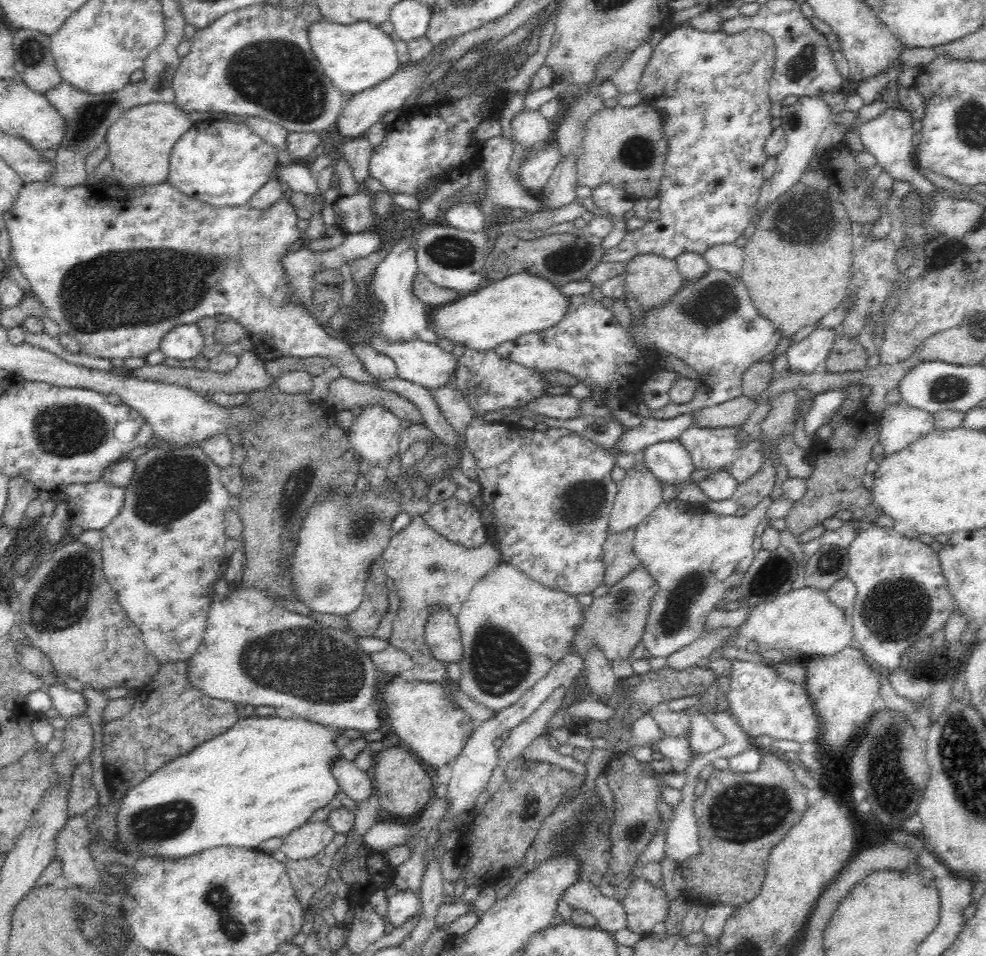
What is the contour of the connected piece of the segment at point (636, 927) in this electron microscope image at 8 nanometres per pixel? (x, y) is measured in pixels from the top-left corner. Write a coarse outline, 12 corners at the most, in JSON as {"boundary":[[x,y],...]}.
{"boundary":[[642,876],[622,906],[626,928],[644,936],[664,922],[669,901],[661,884]]}

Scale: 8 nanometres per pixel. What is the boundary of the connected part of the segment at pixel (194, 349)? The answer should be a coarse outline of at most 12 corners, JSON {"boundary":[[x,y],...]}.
{"boundary":[[196,323],[166,332],[159,349],[182,361],[196,358],[207,339]]}

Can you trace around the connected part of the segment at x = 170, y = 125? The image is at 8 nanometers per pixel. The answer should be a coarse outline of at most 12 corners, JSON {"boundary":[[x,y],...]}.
{"boundary":[[174,103],[134,106],[108,128],[118,185],[166,182],[193,125]]}

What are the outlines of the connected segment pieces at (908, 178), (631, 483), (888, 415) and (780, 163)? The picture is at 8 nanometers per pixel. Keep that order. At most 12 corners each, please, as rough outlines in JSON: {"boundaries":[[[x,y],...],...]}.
{"boundaries":[[[890,107],[858,124],[863,152],[924,199],[936,187],[916,170],[914,119]],[[642,461],[626,472],[608,535],[636,528],[662,500],[662,486]],[[888,404],[879,444],[894,454],[933,430],[931,413]],[[821,95],[781,110],[786,148],[764,181],[757,213],[804,174],[836,115]]]}

